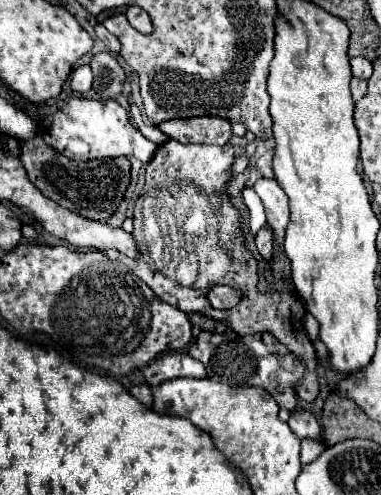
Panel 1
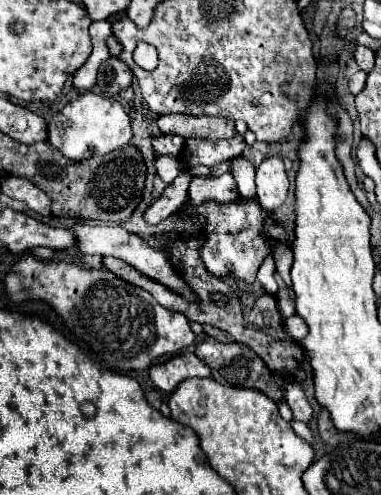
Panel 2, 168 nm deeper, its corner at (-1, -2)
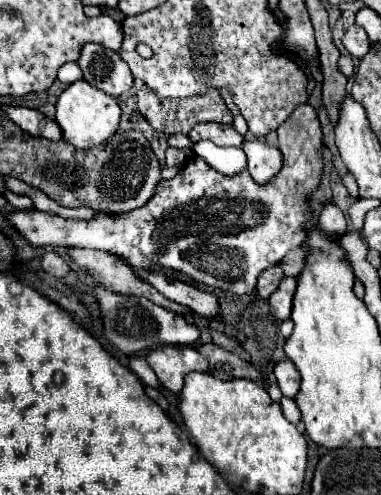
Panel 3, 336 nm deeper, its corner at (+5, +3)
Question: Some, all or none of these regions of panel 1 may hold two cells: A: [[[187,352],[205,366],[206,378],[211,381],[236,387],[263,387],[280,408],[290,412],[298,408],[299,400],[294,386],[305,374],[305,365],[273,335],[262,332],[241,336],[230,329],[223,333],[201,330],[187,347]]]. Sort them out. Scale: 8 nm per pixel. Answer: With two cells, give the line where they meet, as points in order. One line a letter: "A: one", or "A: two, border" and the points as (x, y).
A: one

